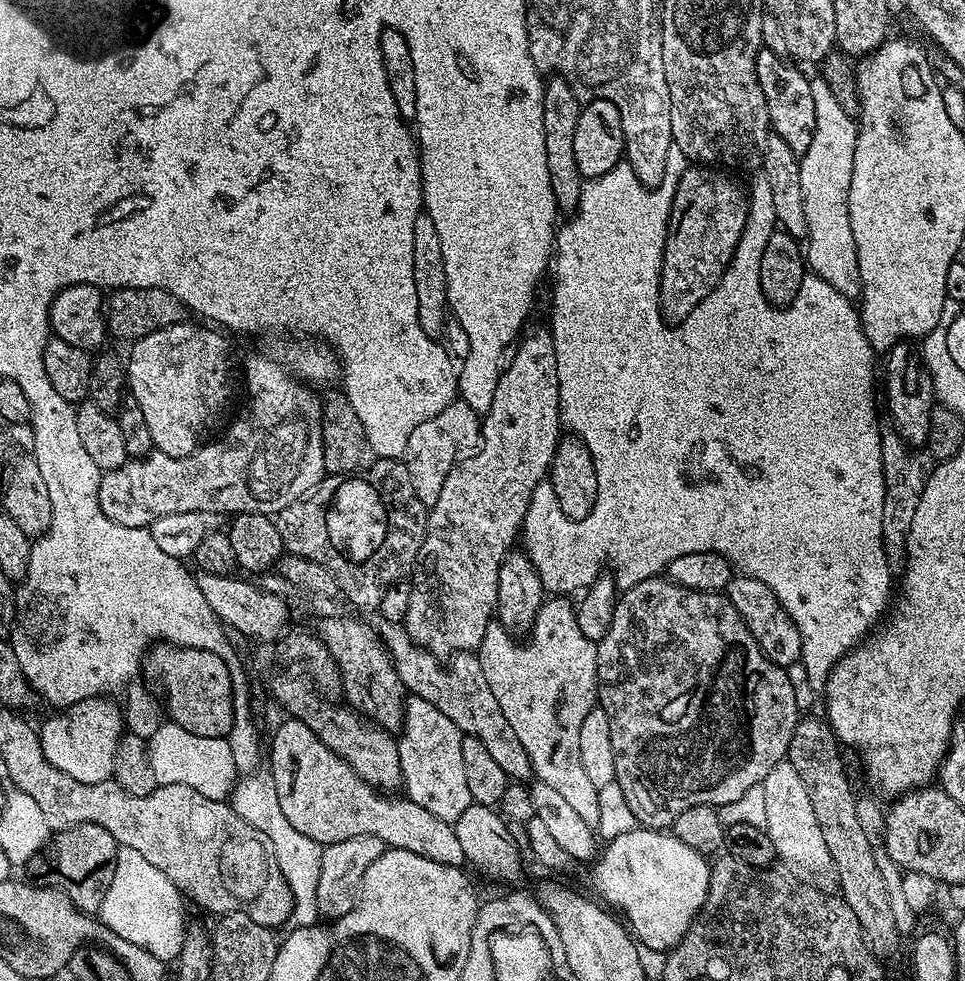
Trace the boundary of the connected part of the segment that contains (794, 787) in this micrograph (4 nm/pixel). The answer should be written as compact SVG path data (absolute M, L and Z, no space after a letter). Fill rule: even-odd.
M781 762L770 770L770 774L766 774L762 787L766 794L764 828L770 842L774 842L777 857L785 865L795 866L801 873L829 871L832 868L830 850L826 846L826 838L822 836L822 826L818 826L814 806L810 806L810 794L806 794L806 786L802 778L798 778L798 770L794 770L792 764Z

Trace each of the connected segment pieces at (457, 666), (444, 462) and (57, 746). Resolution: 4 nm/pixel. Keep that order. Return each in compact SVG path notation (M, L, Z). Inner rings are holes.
M398 624L383 625L382 643L392 657L398 678L413 697L425 699L436 706L464 736L478 738L478 742L482 742L482 746L486 746L486 750L494 757L494 762L498 762L498 766L502 766L502 770L513 781L528 782L533 779L530 758L522 742L518 742L518 734L514 734L510 722L504 717L502 706L498 706L498 698L494 698L490 682L486 682L480 657L475 651L457 652L447 661L448 668L443 668L440 665L443 663L437 657L425 648L418 647Z
M462 402L450 403L441 412L434 414L434 418L426 418L426 422L414 426L414 434L410 434L406 442L402 459L410 470L414 494L418 494L425 508L432 508L434 502L438 502L438 494L446 483L446 474L450 474L450 470L461 459L462 454L479 445L481 431L481 417Z
M93 698L77 704L67 705L61 716L52 716L44 725L39 725L40 745L44 757L49 760L62 774L70 774L78 782L93 784L112 779L112 767L116 757L116 747L122 735L122 712L108 701L108 698Z

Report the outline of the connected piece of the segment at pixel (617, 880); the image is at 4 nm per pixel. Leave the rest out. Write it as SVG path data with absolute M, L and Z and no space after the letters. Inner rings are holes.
M643 826L607 841L606 848L591 865L595 895L609 909L620 908L627 927L643 947L661 954L675 948L706 902L712 873L709 861L667 831Z

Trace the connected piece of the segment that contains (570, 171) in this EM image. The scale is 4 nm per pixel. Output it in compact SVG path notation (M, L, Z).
M553 75L545 83L542 128L546 138L546 166L550 170L550 186L554 190L556 207L562 212L577 210L585 183L578 170L578 162L574 162L574 130L578 127L582 107L579 98L577 89L571 88L560 76Z

